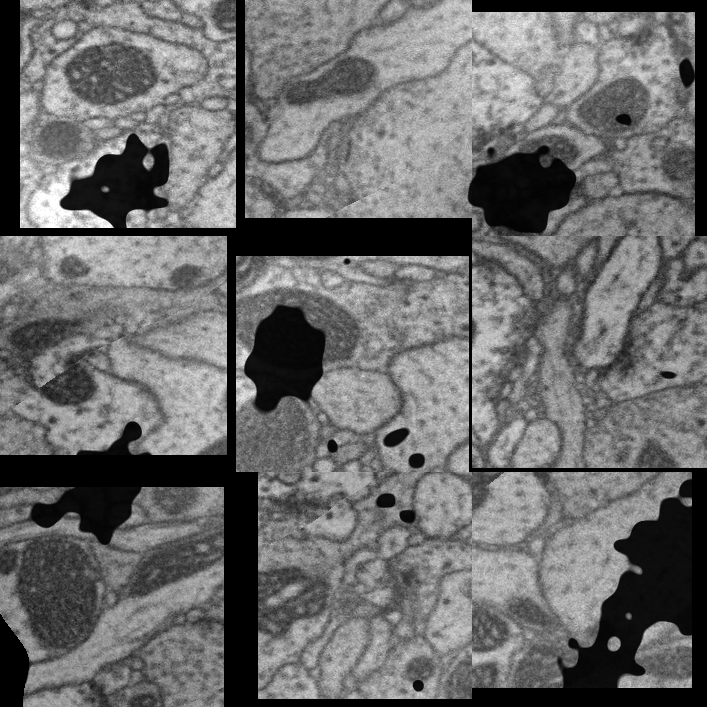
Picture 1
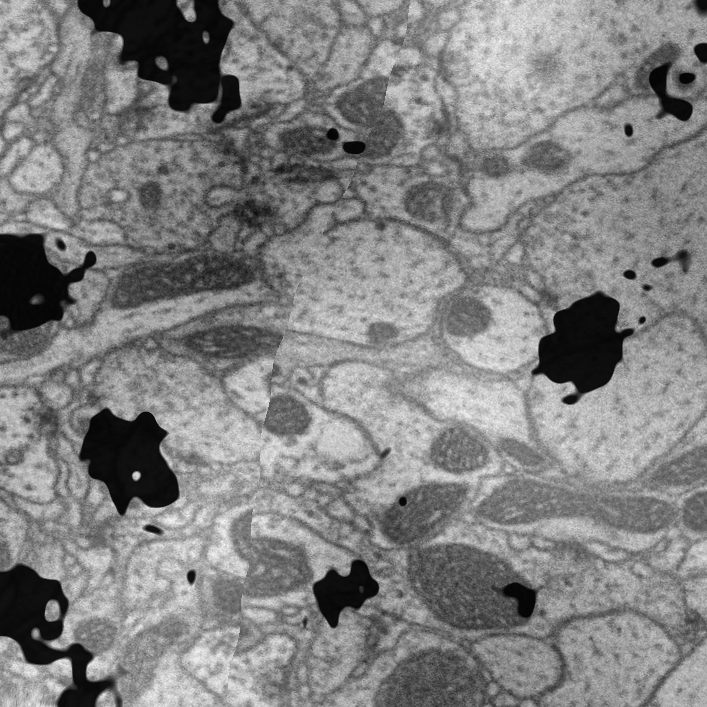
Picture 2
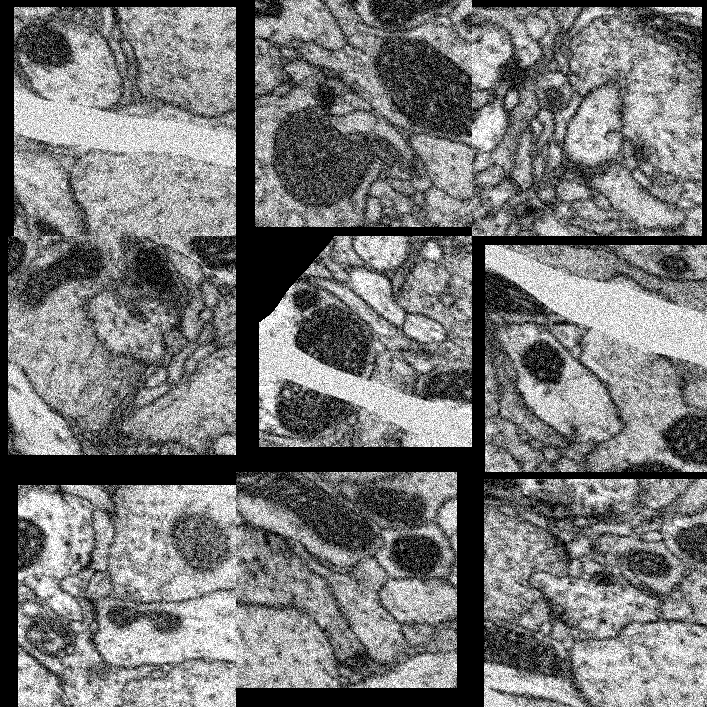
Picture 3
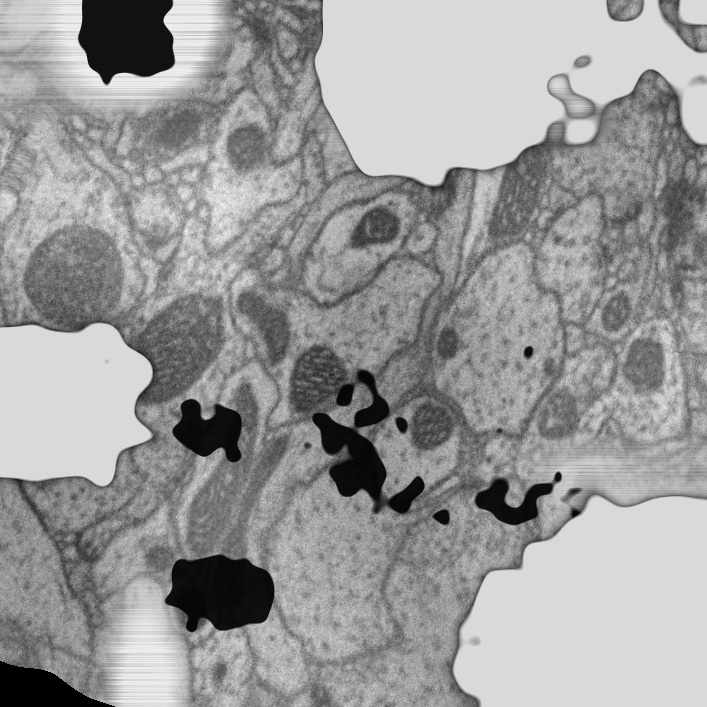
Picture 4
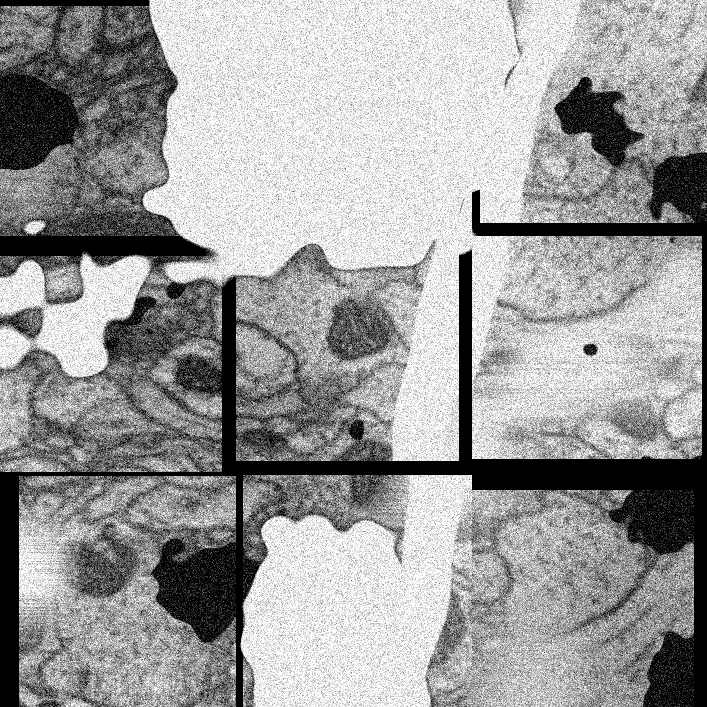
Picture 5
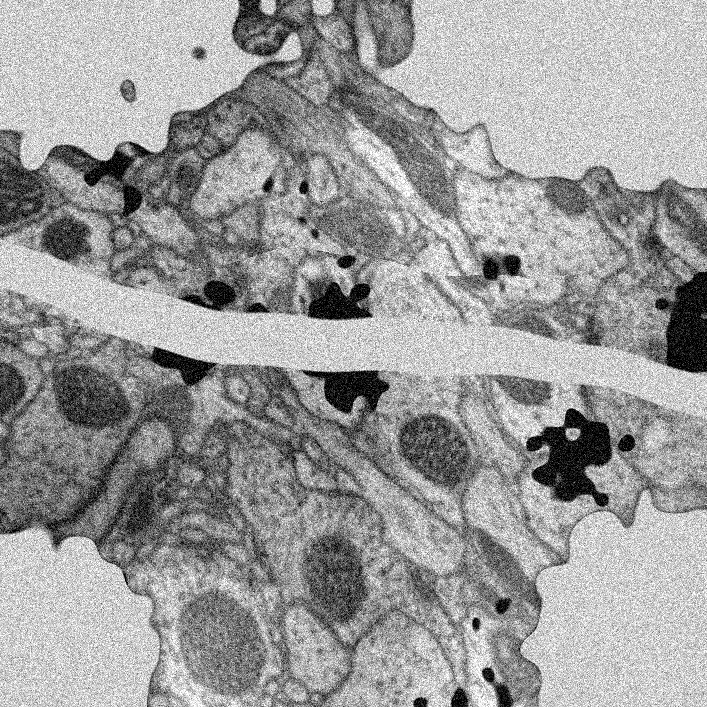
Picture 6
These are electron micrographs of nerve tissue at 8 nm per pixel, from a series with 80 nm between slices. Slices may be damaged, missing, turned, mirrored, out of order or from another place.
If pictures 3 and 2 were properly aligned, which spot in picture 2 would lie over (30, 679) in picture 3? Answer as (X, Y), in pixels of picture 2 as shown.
(424, 246)

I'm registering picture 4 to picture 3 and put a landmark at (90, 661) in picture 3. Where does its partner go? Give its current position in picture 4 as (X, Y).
(536, 454)

